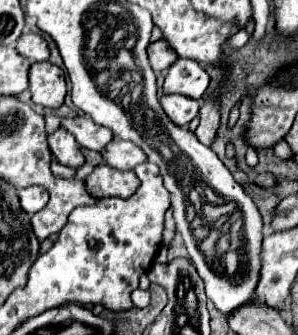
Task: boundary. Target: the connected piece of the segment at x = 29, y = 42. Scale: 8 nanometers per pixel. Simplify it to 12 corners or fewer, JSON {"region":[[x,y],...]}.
{"region":[[25,32],[17,52],[29,62],[49,60],[43,36]]}

